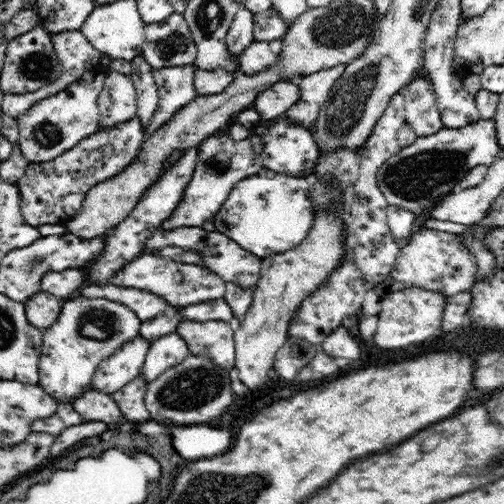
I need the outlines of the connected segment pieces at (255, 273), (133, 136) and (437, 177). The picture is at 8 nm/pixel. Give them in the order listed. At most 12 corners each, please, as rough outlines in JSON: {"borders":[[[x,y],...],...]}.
{"borders":[[[160,228],[147,252],[201,252],[225,283],[254,290],[262,260],[218,231]],[[136,117],[29,163],[15,182],[25,223],[68,222],[145,137]],[[492,119],[417,137],[376,170],[419,215],[500,152]]]}

